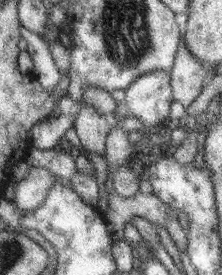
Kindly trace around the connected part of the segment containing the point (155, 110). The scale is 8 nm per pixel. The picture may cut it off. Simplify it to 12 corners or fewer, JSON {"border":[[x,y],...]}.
{"border":[[170,72],[138,76],[123,105],[144,128],[160,126],[174,101]]}

